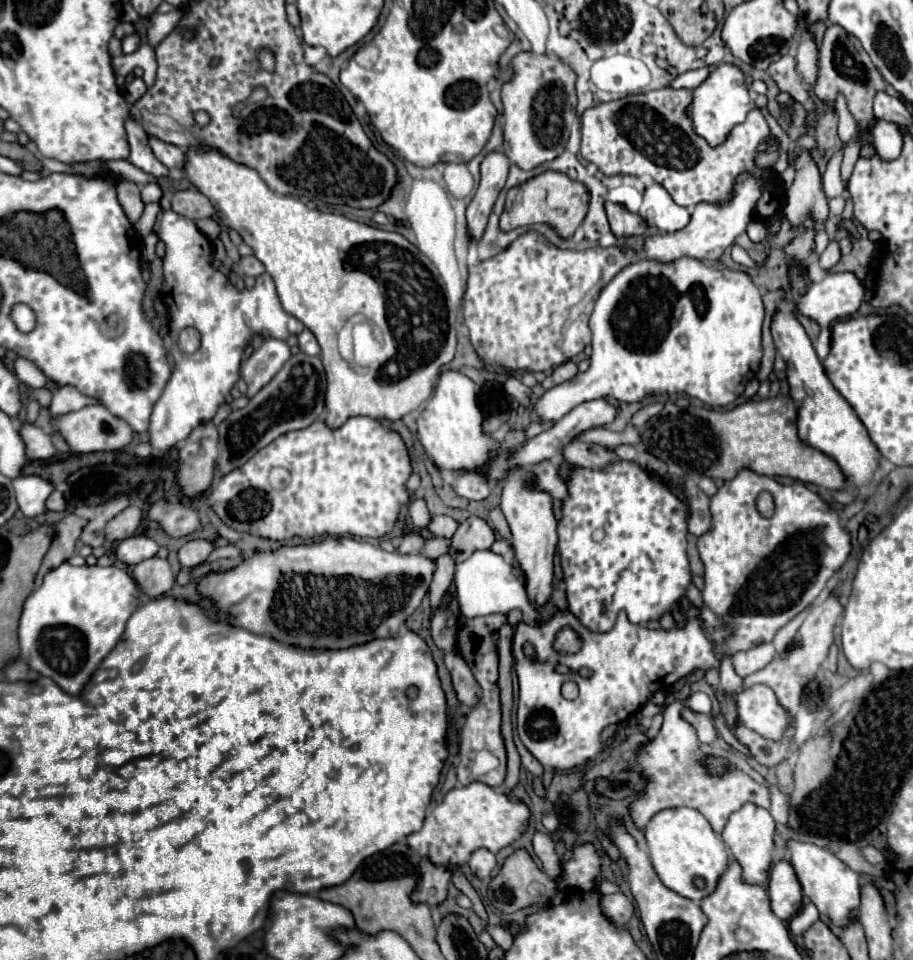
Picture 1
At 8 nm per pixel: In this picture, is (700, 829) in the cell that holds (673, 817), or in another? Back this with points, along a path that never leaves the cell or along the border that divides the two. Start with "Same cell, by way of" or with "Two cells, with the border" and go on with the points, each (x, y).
Same cell, by way of (683, 833)

